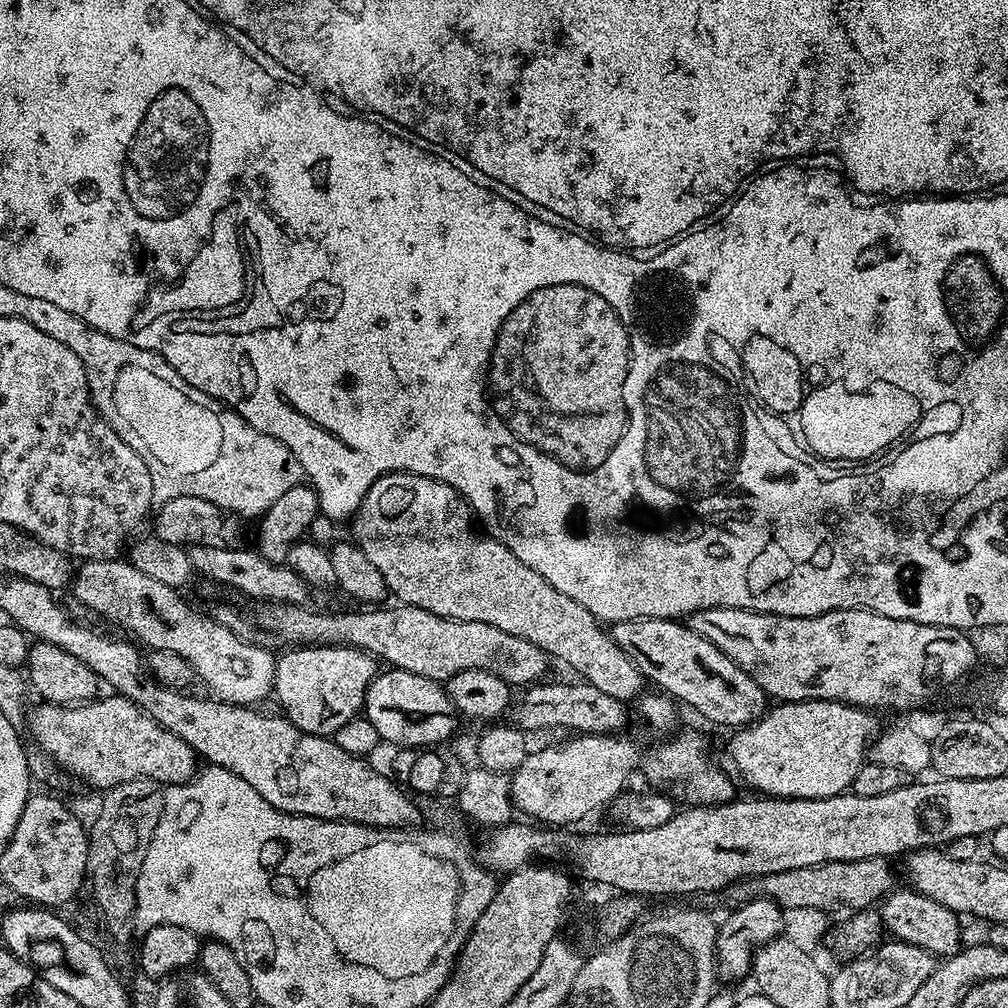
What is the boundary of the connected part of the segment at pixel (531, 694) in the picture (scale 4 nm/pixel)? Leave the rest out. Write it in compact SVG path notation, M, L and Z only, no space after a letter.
M540 682L529 687L524 696L524 701L520 705L517 703L515 723L519 725L525 733L540 732L543 728L569 728L572 734L587 734L589 736L607 736L609 734L620 734L625 731L628 724L629 705L618 698L610 698L610 694L602 694L598 686L575 682L576 684L548 684Z

